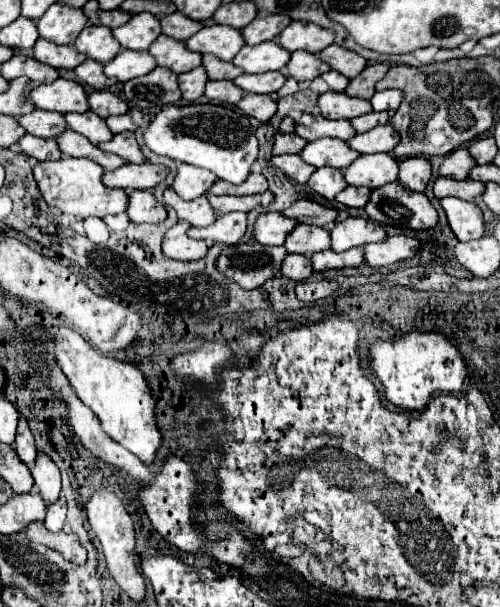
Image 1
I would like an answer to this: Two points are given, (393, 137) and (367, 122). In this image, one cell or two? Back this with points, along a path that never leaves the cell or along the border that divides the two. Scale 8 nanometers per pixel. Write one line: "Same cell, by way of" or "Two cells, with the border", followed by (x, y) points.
Two cells, with the border (356, 133), (362, 134), (365, 132), (369, 132), (369, 130), (373, 130), (375, 126), (385, 125), (389, 123)

